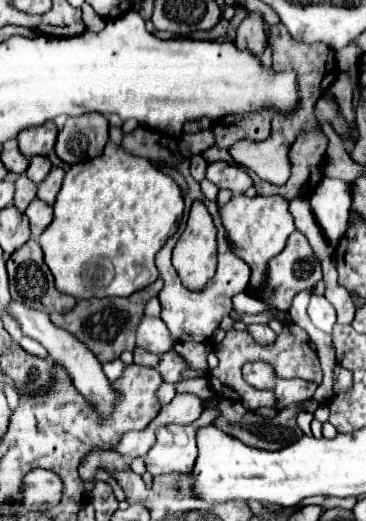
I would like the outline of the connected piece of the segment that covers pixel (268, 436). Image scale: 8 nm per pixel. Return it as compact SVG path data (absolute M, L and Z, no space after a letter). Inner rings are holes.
M217 398L217 408L219 408L219 416L213 420L213 424L219 426L219 430L223 430L225 434L229 434L229 436L241 440L243 444L253 446L253 448L281 450L291 444L291 434L293 434L293 442L297 442L297 438L303 436L303 430L297 426L299 406L289 406L285 410L279 410L275 418L265 418L255 412L249 412L241 402L227 400L227 398Z

